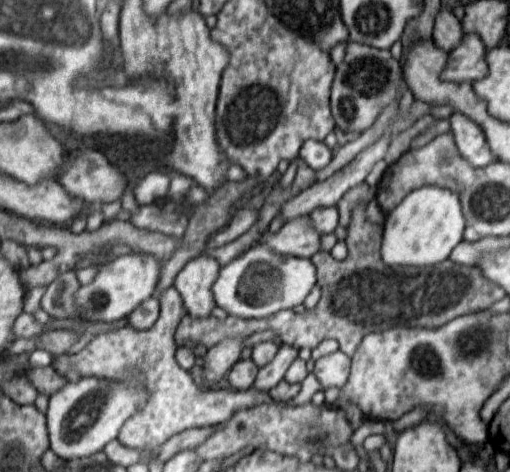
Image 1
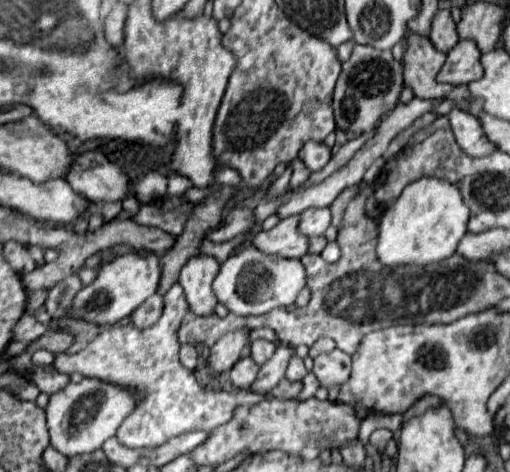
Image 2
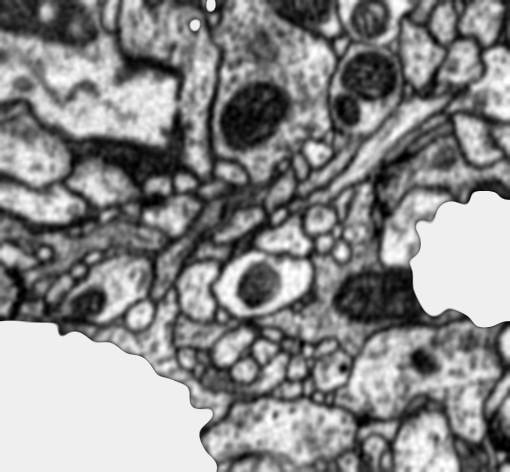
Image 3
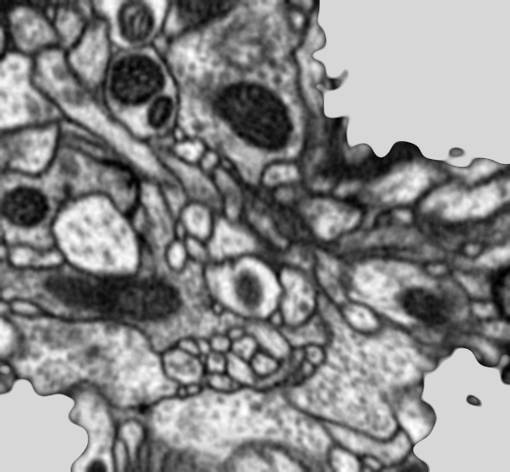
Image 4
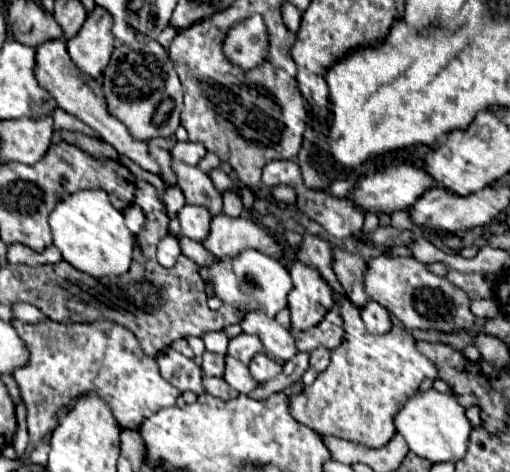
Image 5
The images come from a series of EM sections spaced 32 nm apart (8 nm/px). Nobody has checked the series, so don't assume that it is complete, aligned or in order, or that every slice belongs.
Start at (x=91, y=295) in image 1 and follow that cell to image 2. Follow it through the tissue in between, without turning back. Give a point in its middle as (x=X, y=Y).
(x=121, y=284)

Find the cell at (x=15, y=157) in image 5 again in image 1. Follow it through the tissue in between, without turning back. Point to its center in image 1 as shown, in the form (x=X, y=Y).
(x=470, y=142)

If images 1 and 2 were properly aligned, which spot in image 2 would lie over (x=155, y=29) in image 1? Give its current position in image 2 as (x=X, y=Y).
(x=164, y=37)

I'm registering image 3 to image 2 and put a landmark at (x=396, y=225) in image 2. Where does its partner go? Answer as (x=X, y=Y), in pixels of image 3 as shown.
(x=397, y=229)

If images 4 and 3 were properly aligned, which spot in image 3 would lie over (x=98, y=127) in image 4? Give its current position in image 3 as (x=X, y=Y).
(x=412, y=121)

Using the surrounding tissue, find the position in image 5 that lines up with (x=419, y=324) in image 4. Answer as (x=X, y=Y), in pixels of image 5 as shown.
(x=421, y=323)

